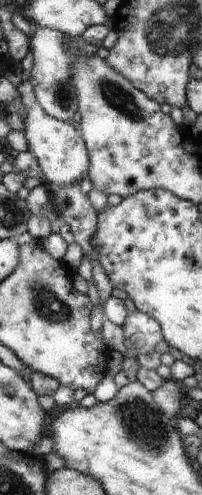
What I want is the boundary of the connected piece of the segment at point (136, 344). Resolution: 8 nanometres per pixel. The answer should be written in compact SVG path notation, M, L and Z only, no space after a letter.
M139 311L126 316L122 329L124 344L128 353L134 357L150 354L156 348L156 344L163 340L158 322Z

